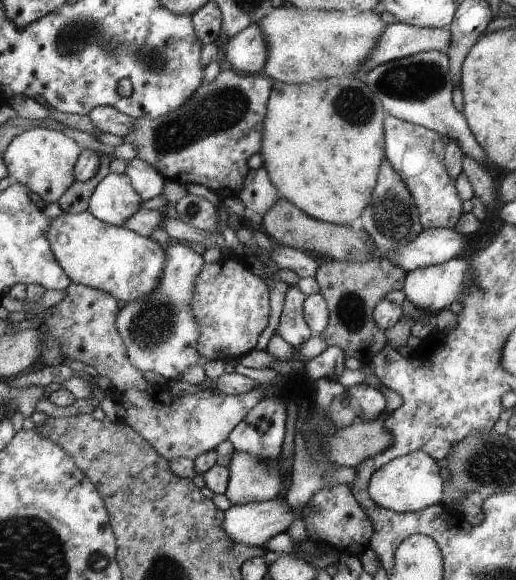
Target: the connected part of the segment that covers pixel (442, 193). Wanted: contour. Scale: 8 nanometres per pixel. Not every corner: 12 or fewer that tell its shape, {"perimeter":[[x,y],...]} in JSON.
{"perimeter":[[386,115],[386,157],[421,226],[453,229],[462,200],[442,136]]}

